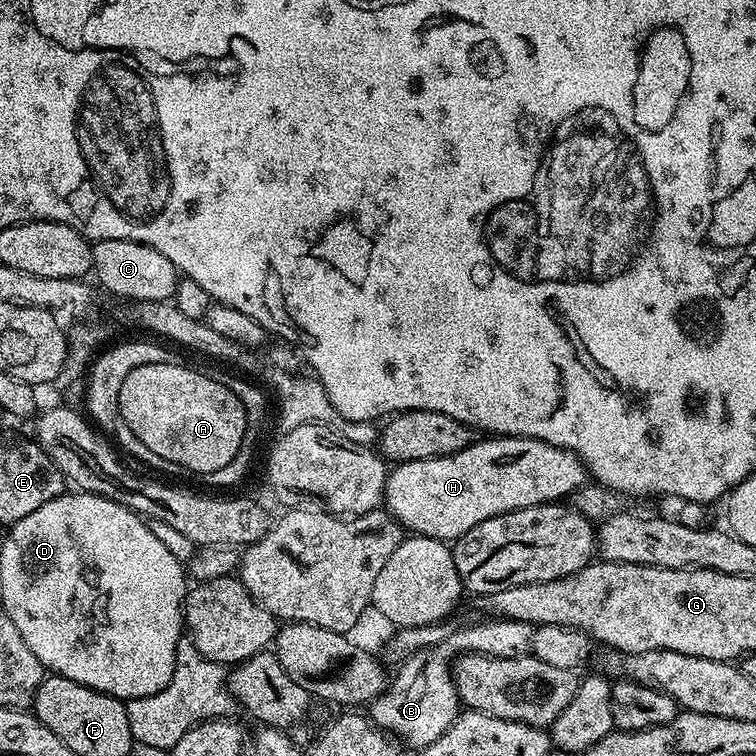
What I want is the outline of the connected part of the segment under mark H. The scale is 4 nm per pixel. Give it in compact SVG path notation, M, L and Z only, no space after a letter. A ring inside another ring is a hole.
M496 436L480 439L453 456L433 460L405 460L397 463L393 467L396 468L393 472L391 469L387 473L382 504L388 515L398 521L401 529L418 536L454 542L458 537L474 530L478 522L486 522L486 518L494 518L539 504L563 501L586 483L584 464L573 452L567 452L565 448L555 448L553 444L532 440L528 436Z

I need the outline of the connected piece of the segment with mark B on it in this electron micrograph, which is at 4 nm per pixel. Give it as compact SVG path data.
M503 618L489 621L476 624L473 628L461 627L441 647L427 648L401 663L395 669L396 677L387 681L383 694L370 705L372 723L395 737L401 745L409 744L413 750L430 746L430 742L438 742L438 738L442 738L442 734L452 727L462 708L456 683L452 680L453 665L450 660L448 664L448 656L469 652L483 652L485 656L510 656L527 653L532 647L533 625Z

